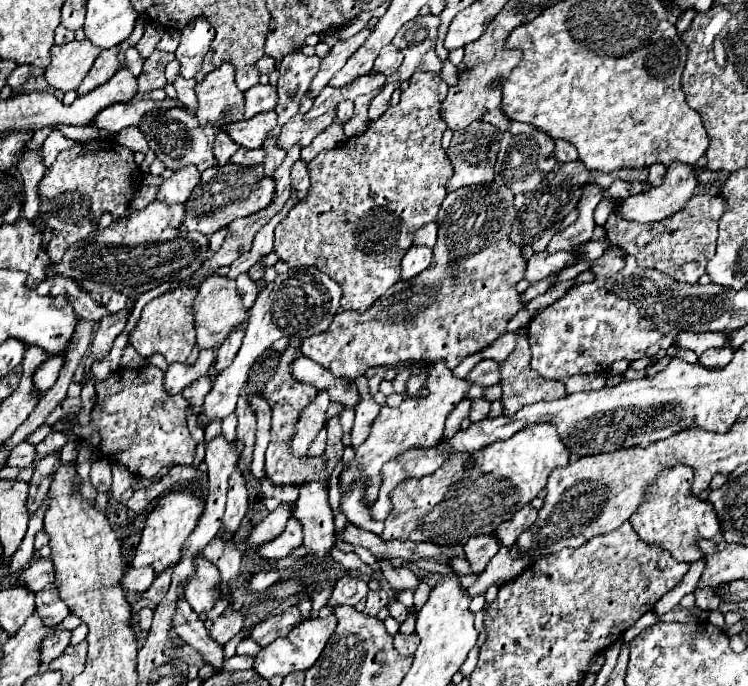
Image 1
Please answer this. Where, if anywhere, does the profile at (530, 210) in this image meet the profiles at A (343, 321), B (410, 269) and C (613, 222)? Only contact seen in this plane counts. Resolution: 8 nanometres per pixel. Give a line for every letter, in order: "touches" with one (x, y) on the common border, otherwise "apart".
A: touches (511, 229)
B: apart
C: apart

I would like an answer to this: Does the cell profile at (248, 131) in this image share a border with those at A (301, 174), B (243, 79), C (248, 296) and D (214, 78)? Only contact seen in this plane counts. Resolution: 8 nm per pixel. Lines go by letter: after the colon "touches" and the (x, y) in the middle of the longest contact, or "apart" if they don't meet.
A: apart
B: apart
C: apart
D: touches (231, 122)

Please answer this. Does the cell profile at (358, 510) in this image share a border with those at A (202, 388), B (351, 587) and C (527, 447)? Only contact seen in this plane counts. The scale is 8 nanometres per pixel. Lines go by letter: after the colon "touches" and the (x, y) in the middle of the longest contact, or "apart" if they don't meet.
A: apart
B: apart
C: touches (383, 528)

